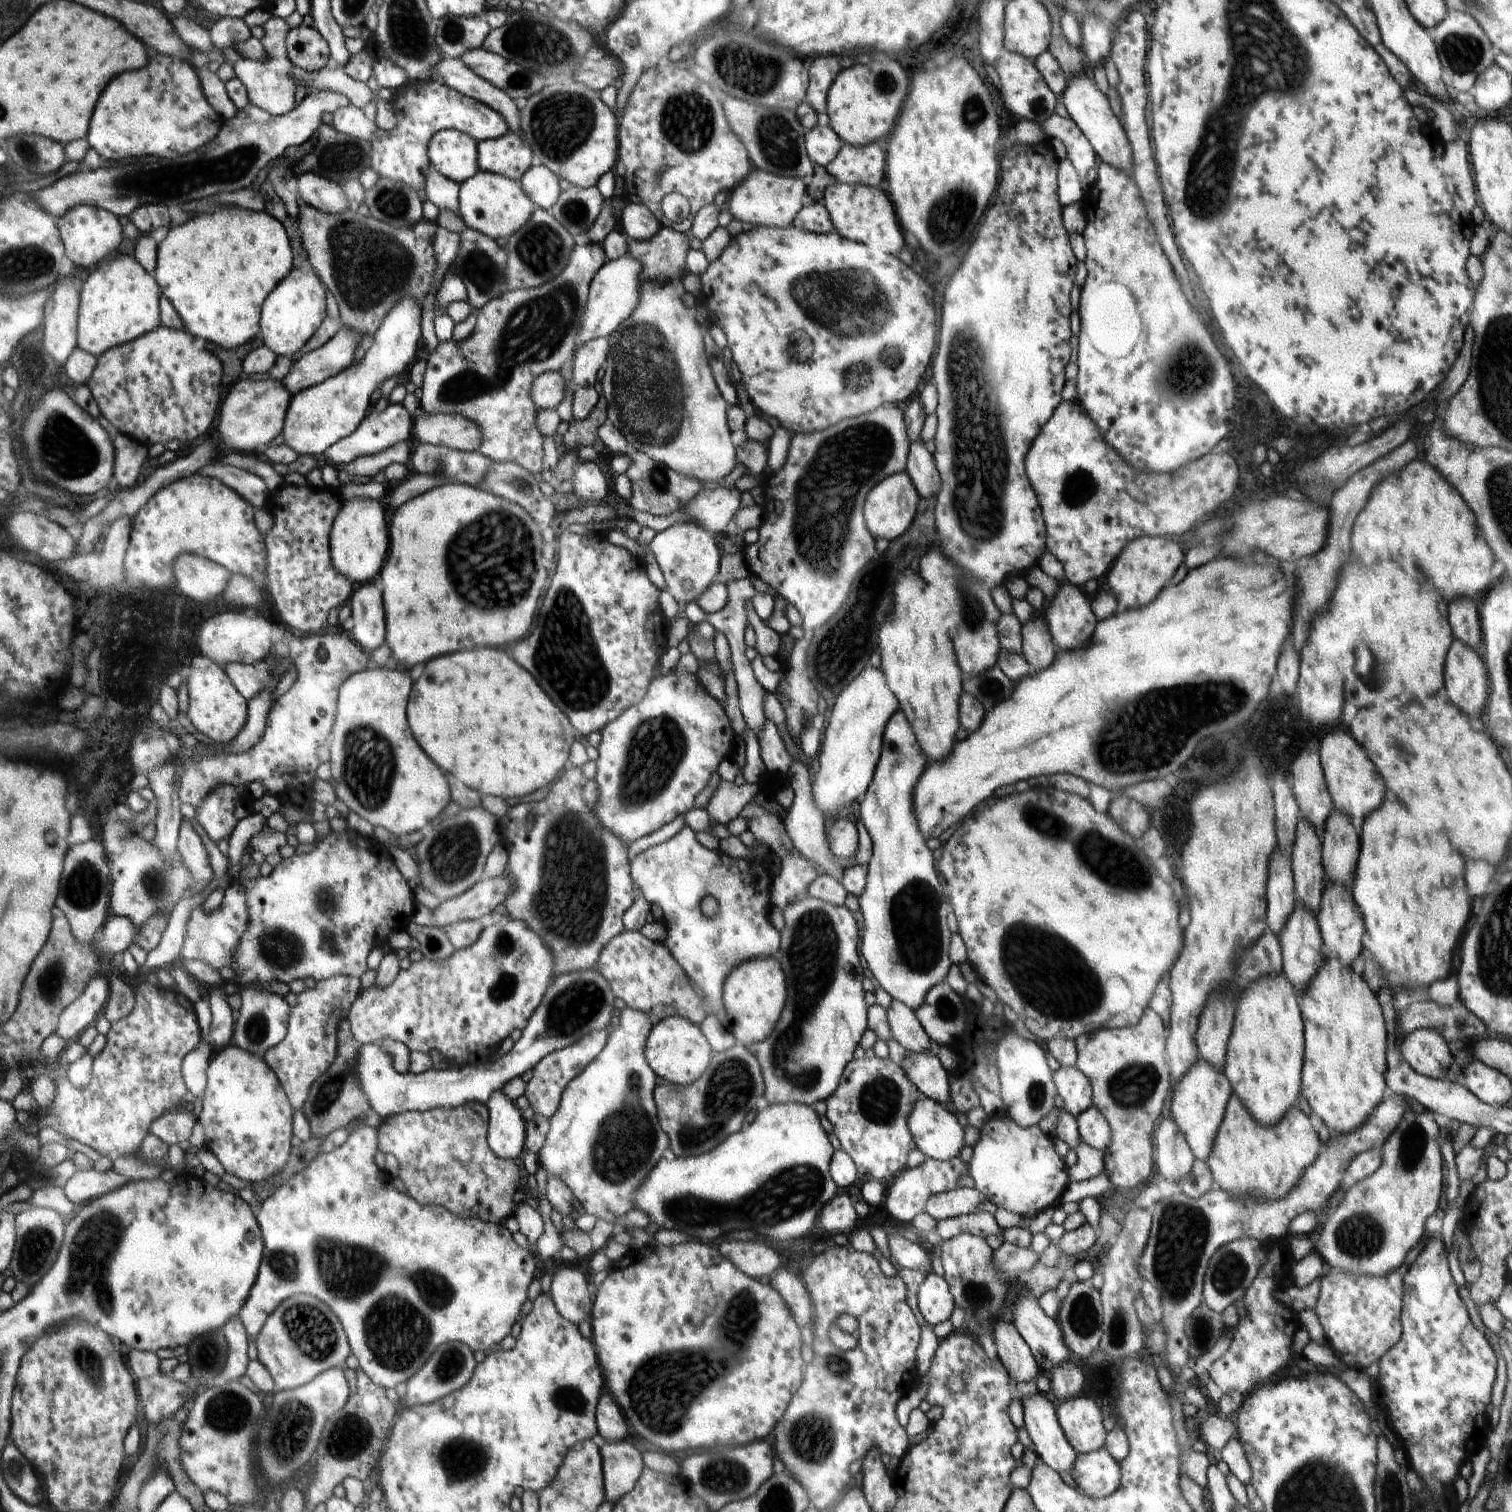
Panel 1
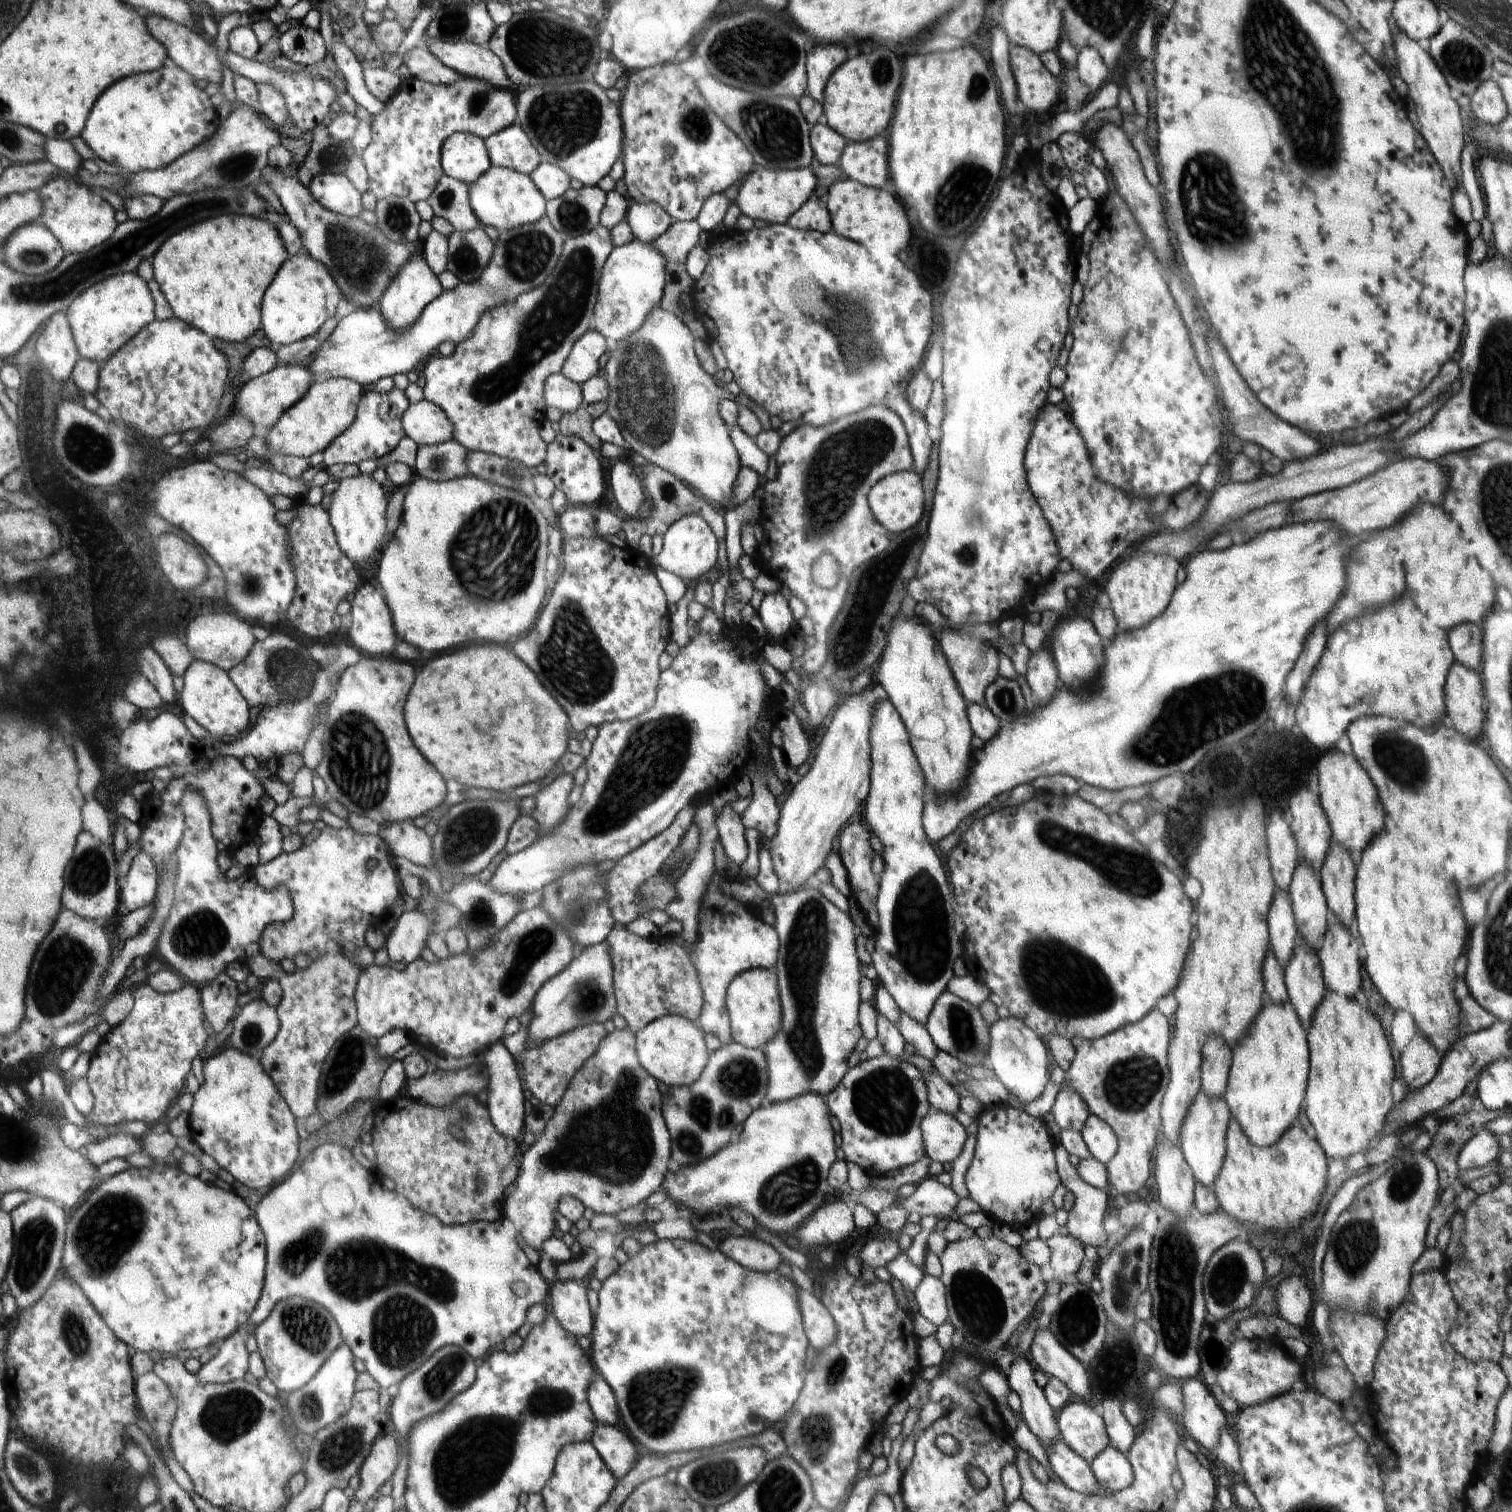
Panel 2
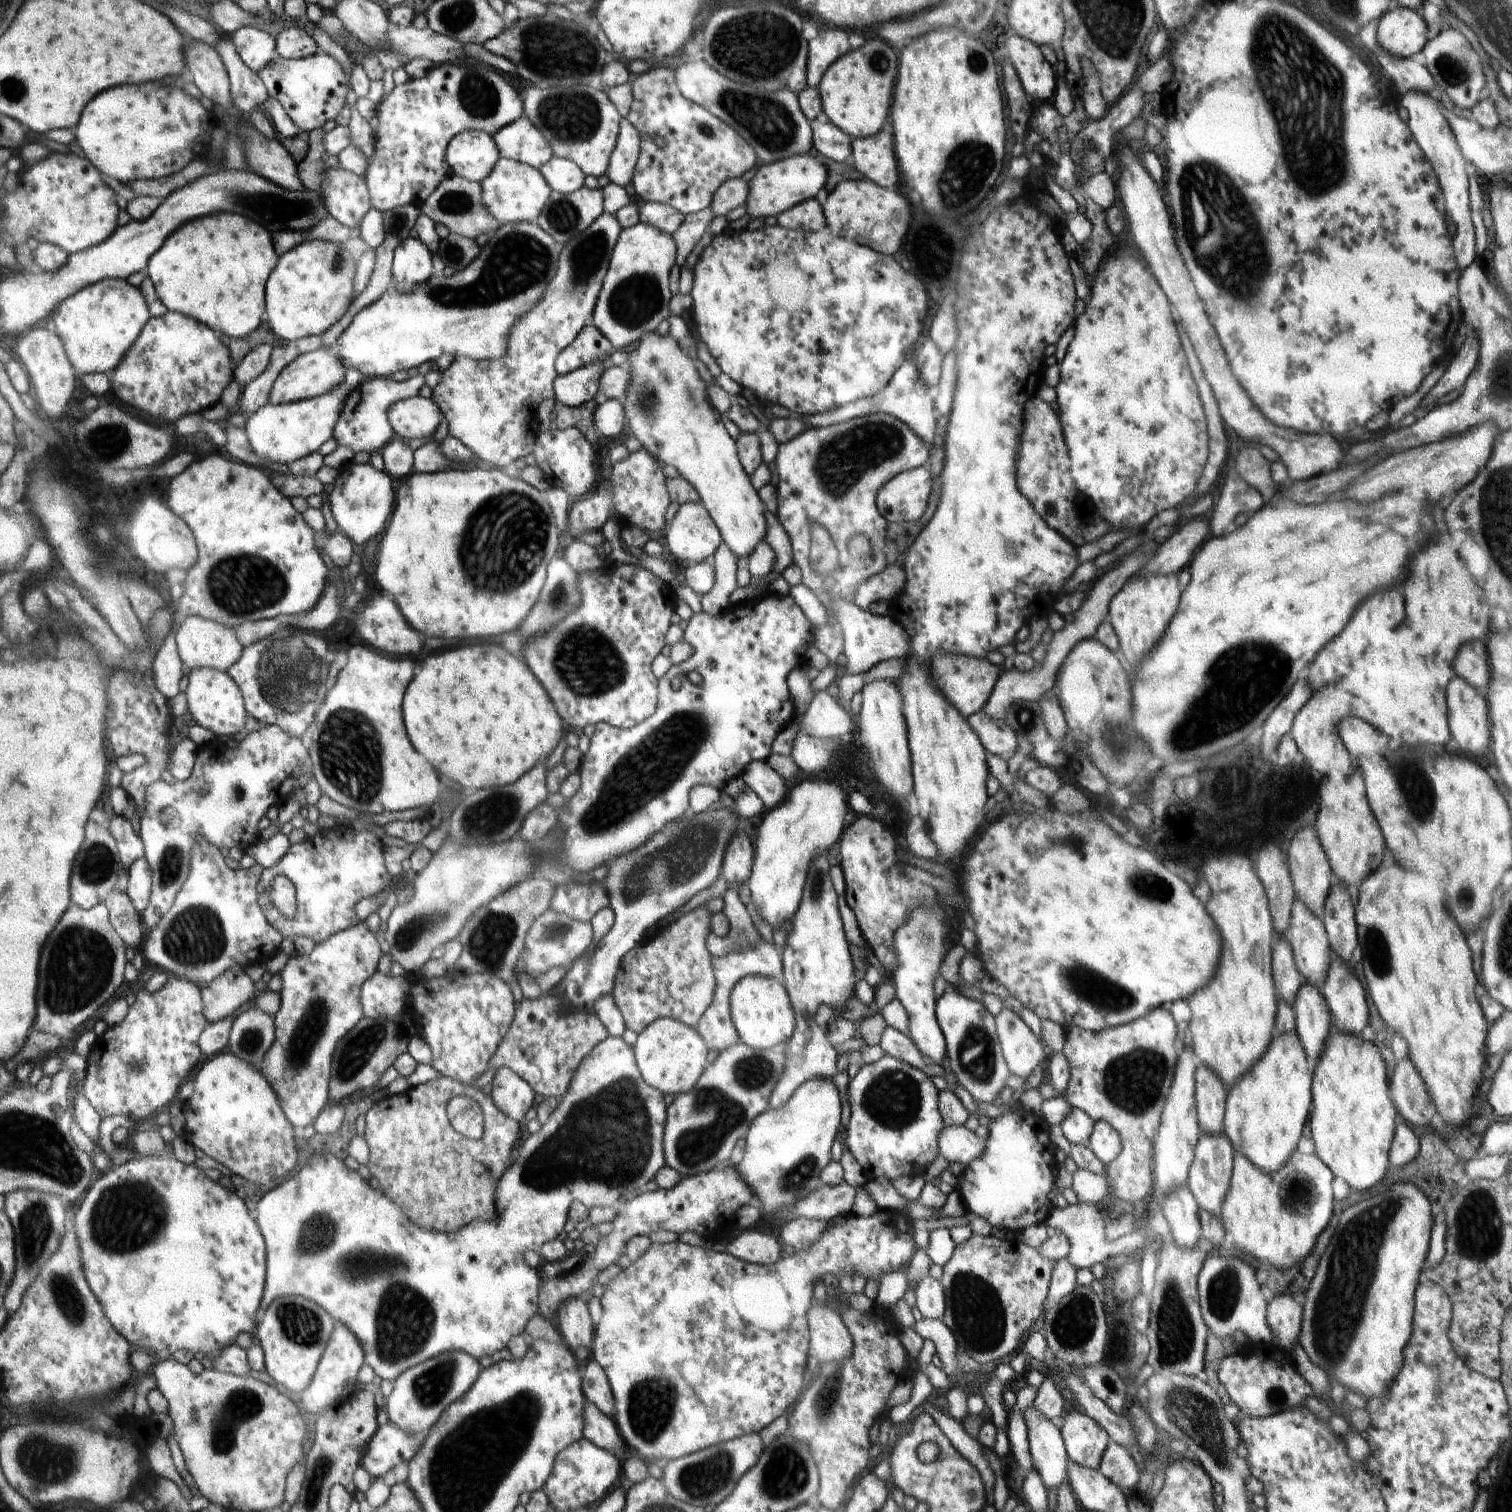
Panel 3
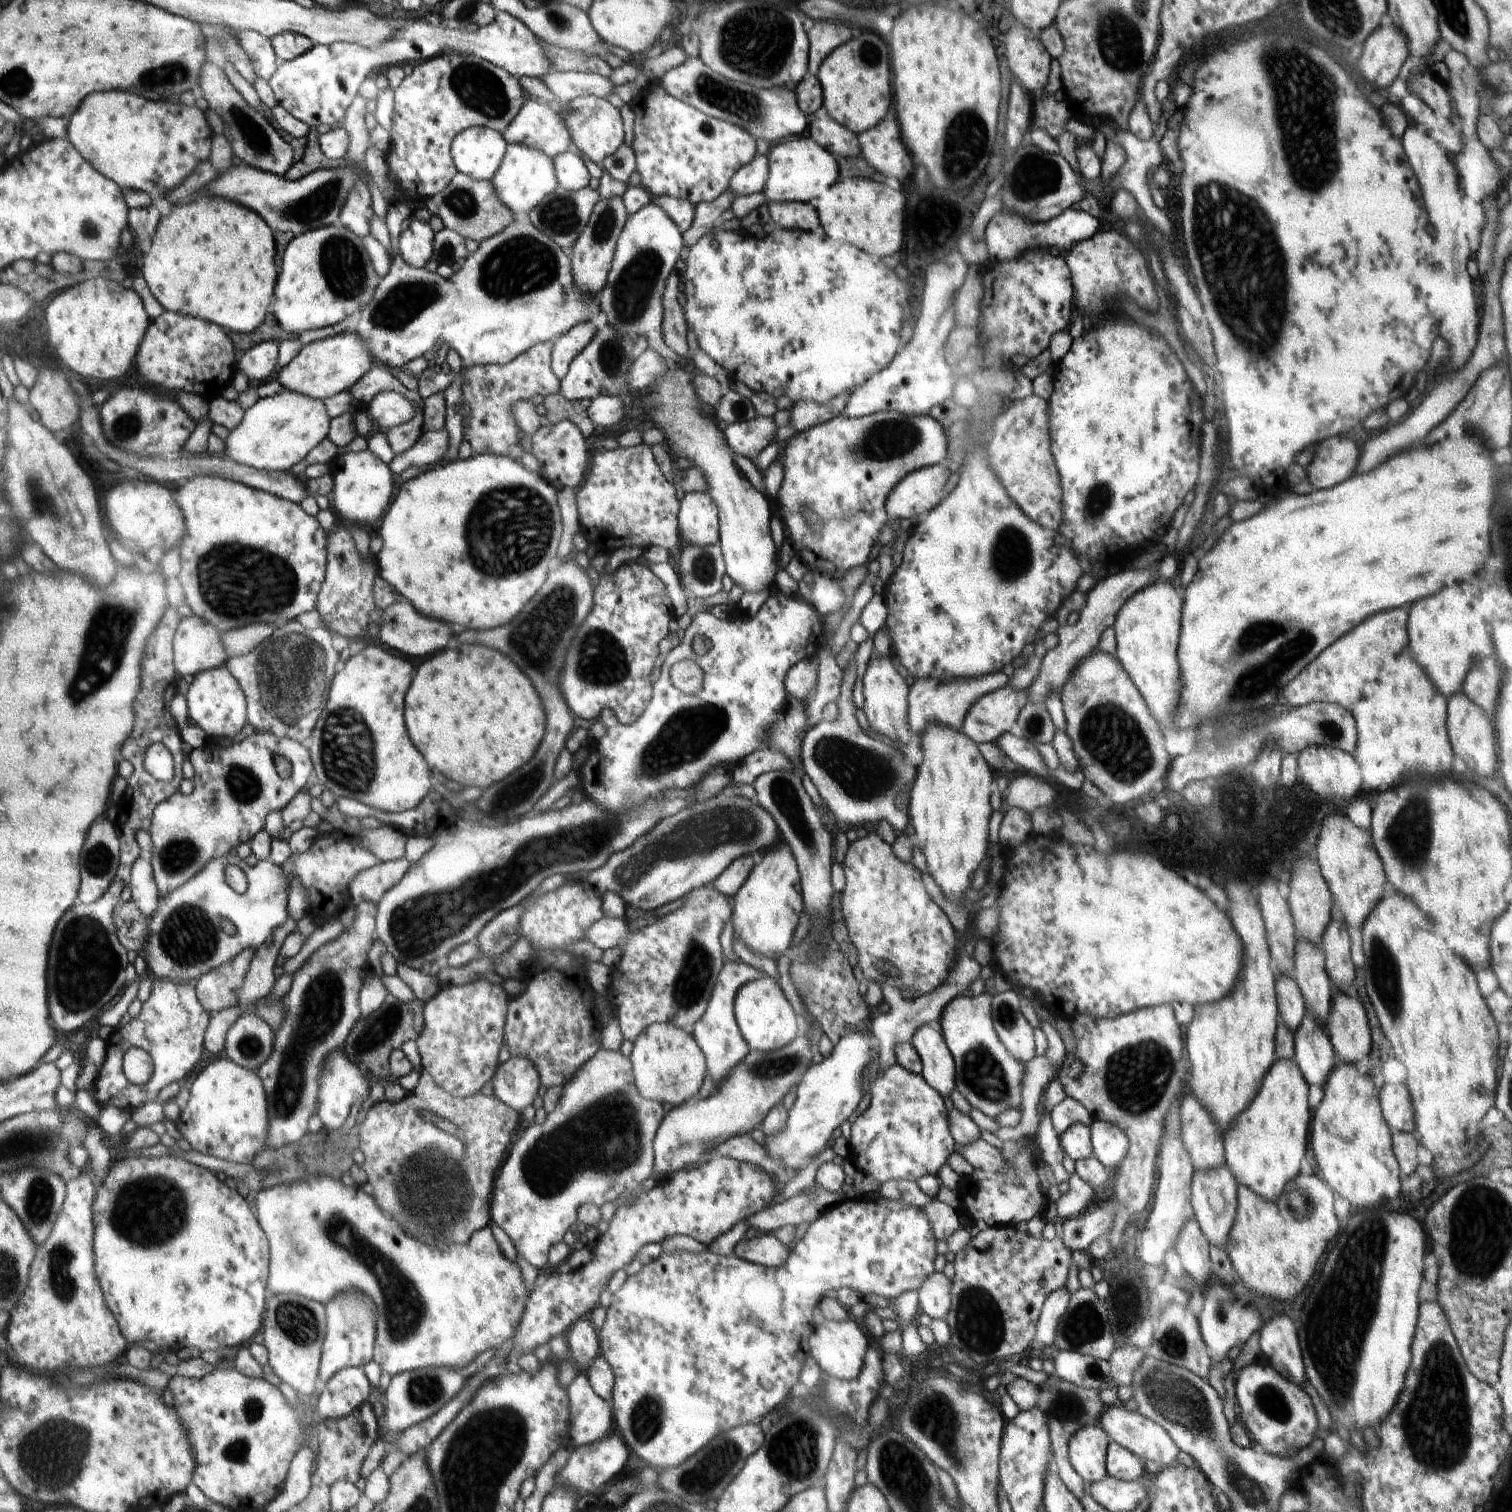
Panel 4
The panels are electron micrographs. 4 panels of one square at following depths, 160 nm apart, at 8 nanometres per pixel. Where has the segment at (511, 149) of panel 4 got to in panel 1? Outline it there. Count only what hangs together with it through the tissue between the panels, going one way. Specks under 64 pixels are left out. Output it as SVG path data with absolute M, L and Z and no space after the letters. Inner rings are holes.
M479 171L472 178L460 183L459 216L472 230L477 230L494 240L508 238L526 226L536 208L531 197L524 192L520 181L496 173Z

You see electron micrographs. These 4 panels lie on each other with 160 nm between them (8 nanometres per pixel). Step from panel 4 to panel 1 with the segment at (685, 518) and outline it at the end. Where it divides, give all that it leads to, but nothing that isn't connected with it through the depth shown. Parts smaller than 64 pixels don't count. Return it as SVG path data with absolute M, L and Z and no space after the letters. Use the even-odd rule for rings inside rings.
M676 523L663 532L656 533L654 539L648 546L660 566L660 570L664 575L667 584L666 589L679 604L680 612L683 612L688 602L696 602L700 594L684 594L686 588L696 588L696 590L704 590L708 588L712 582L716 582L714 578L720 572L720 548L716 546L716 540L704 532L700 526L694 526L694 523Z

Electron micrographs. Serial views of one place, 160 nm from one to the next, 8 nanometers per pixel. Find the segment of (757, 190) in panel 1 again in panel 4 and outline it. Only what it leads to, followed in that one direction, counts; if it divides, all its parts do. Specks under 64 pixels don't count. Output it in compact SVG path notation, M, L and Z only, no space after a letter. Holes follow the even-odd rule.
M810 134L792 138L786 144L774 146L766 155L769 171L761 192L765 196L766 204L784 201L808 203L816 196L824 196L824 192L828 192L832 184L840 184L837 160L832 158L833 154L814 142Z

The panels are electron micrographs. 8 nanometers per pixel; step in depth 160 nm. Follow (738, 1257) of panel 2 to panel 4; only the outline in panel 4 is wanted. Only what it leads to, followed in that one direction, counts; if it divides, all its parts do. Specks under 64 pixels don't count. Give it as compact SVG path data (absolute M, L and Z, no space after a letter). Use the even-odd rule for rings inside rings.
M757 1234L737 1242L733 1254L742 1260L768 1268L782 1267L788 1260L788 1250L774 1234Z

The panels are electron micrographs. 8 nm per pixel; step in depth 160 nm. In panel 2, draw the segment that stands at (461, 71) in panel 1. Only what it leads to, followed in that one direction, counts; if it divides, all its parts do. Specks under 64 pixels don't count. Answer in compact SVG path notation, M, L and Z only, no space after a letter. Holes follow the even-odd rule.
M413 48L403 57L412 77L433 85L451 85L463 78L453 68L443 65L428 49Z

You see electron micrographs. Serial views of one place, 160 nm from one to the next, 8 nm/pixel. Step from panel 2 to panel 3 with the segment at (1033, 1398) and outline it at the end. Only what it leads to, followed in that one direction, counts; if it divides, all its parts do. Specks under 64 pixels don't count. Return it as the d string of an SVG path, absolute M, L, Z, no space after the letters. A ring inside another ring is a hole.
M1034 1405L1028 1406L1023 1411L1023 1417L1027 1424L1027 1435L1033 1468L1038 1471L1038 1474L1041 1474L1048 1490L1050 1487L1059 1487L1067 1478L1068 1455L1065 1440L1059 1430L1057 1421L1051 1421L1049 1418L1046 1418L1046 1415L1035 1409Z

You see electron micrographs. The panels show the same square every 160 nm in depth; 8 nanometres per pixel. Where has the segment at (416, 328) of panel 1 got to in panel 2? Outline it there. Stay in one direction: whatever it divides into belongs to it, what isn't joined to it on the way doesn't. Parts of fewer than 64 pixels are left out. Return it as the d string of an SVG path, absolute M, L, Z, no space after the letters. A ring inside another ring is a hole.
M416 252L408 264L401 268L397 277L391 282L391 286L383 294L383 298L380 300L380 312L394 333L405 333L413 327L413 324L418 322L424 307L444 291L439 277L428 267L424 254ZM338 377L314 382L307 394L284 412L275 427L269 429L264 436L269 448L267 456L273 452L299 457L309 457L316 452L324 453L325 448L354 422L361 396L362 386L359 381Z

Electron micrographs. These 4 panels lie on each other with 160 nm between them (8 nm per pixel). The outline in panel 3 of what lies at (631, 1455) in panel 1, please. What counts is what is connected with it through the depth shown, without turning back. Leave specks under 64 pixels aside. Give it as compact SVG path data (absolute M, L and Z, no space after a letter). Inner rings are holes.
M589 1402L585 1404L583 1420L586 1422L584 1439L621 1458L627 1454L629 1450L612 1417L600 1412L595 1404Z

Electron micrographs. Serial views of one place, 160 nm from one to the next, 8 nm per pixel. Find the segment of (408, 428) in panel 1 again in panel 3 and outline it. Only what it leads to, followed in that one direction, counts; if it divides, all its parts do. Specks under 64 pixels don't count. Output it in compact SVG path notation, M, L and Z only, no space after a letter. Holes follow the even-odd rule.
M416 374L405 381L395 381L391 378L374 377L362 381L360 386L352 389L349 397L345 400L337 424L334 425L333 437L337 446L346 446L354 454L368 452L374 454L381 451L396 436L392 425L388 420L388 413L393 404L418 396L418 390L424 384L425 376Z

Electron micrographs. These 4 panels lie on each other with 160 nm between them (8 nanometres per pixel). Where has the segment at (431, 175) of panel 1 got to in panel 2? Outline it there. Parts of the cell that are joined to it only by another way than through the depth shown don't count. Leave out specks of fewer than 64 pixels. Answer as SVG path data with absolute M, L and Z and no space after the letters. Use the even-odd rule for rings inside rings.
M442 175L427 198L436 216L448 220L455 230L469 231L480 225L469 203L469 184Z

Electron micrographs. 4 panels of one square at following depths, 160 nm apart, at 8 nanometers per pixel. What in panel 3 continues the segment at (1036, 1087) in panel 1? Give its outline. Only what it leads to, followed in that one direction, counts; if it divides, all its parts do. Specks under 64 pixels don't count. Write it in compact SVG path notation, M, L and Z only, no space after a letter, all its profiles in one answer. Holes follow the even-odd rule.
M1003 1009L995 1016L997 1035L1003 1059L1012 1075L1026 1080L1038 1064L1047 1062L1049 1052L1012 1009Z

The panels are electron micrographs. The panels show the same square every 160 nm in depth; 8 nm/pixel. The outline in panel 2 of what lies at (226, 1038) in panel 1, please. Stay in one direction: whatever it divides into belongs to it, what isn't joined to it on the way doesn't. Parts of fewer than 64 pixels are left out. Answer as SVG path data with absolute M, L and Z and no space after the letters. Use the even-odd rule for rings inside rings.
M224 972L214 982L206 983L200 989L203 995L204 1016L207 1016L216 1033L234 1018L234 1010L238 1006L236 983Z

